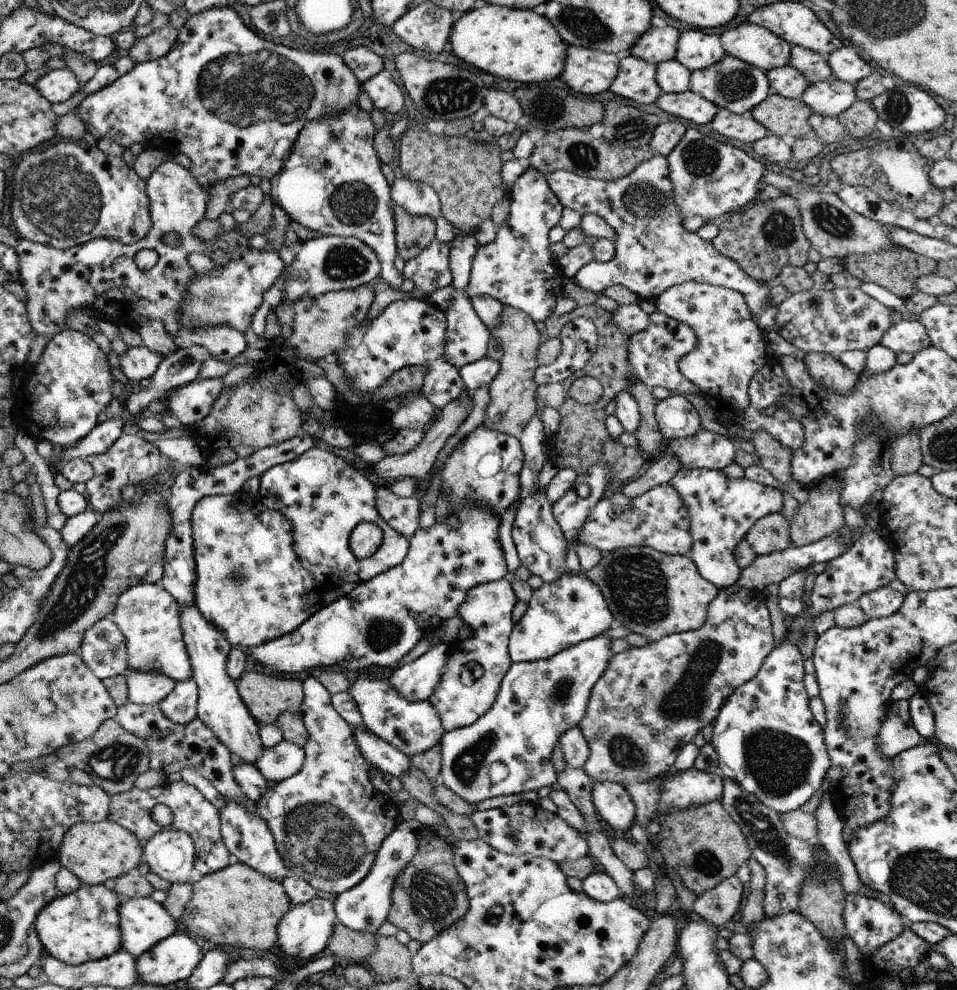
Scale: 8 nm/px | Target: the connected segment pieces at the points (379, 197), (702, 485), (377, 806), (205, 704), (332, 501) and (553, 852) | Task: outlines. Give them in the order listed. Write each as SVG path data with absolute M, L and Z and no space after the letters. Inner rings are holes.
M358 104L353 105L345 113L326 117L319 121L307 122L298 135L293 146L293 154L287 159L282 170L271 181L271 196L274 205L280 206L290 220L320 232L323 237L338 235L356 237L365 241L370 248L378 252L382 260L381 277L394 290L401 290L403 277L394 268L397 255L396 220L393 208L392 193L384 170L380 170L378 154L374 152L374 134L376 129L370 116Z
M680 469L668 483L681 494L691 514L694 547L686 556L690 556L701 575L720 590L732 586L741 574L735 546L758 519L781 512L783 492L746 477L730 479L716 469Z
M302 676L305 693L300 715L309 731L308 744L304 746L305 764L300 772L281 783L270 784L257 800L257 814L271 828L275 847L283 858L289 874L304 879L316 890L340 895L356 887L372 870L376 852L398 822L396 803L384 793L376 792L368 770L374 768L358 750L353 737L353 726L333 707L332 694L317 678Z
M196 605L180 607L185 647L192 662L192 678L198 687L197 717L213 730L236 760L254 766L263 755L266 746L261 740L258 720L249 712L249 707L241 699L237 683L226 672L226 663L234 646L214 624L202 616L201 610Z
M318 444L298 458L269 468L259 477L256 496L262 504L281 512L293 530L293 549L305 569L324 589L368 582L405 562L409 540L396 532L378 510L377 488L363 468L343 453ZM360 522L372 522L383 530L381 546L370 558L358 559L350 549L350 534Z
M538 802L534 804L505 805L498 809L474 810L470 816L477 828L479 837L507 855L534 855L547 858L555 863L564 863L581 859L589 854L589 843L582 832L568 824L559 814L542 809Z

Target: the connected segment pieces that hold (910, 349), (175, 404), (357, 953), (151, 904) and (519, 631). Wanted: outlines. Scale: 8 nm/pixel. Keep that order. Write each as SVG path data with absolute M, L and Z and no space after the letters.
M918 318L895 319L879 344L890 347L896 354L907 352L913 355L932 346L930 335Z
M222 377L194 379L188 385L174 388L164 400L167 413L176 416L182 425L198 425L210 412L224 387Z
M337 921L327 947L334 957L346 958L354 964L365 964L367 956L375 949L376 934L357 931Z
M150 897L126 899L120 908L121 948L134 958L174 934L176 921Z
M580 571L564 573L552 582L543 582L533 589L527 604L526 613L509 636L509 655L514 663L549 659L560 651L602 635L615 619L602 588Z

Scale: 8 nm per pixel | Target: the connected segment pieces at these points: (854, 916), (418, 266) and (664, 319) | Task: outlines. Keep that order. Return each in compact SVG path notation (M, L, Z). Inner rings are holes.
M864 893L845 896L843 919L846 933L864 958L875 948L897 937L905 924L905 918L894 907Z
M437 240L424 249L416 258L404 266L403 277L409 278L415 288L426 294L453 284L453 273L449 267L451 242L440 244Z
M656 310L649 315L648 326L629 335L629 355L630 364L634 372L634 378L642 381L651 389L656 386L662 386L664 390L667 388L671 394L688 394L697 391L701 396L701 389L692 384L678 369L678 362L685 354L692 352L697 347L700 338L688 325L682 324L664 313Z

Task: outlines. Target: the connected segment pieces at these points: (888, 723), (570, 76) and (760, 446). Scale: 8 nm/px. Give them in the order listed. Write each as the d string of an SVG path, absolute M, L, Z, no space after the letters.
M907 700L894 701L888 706L877 743L883 755L893 758L897 752L904 752L918 746L924 739L914 728Z
M569 45L561 77L574 92L592 96L606 92L617 78L620 57L598 49Z
M764 429L752 432L751 441L762 467L780 482L793 480L790 470L793 459L792 450L778 442L777 438Z

